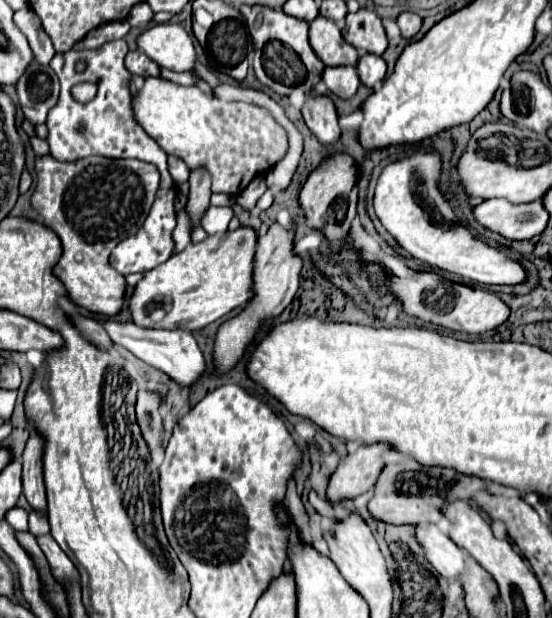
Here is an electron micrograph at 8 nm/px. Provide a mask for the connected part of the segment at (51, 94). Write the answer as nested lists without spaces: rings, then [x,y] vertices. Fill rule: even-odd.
[[[33,62],[17,84],[19,106],[27,120],[45,124],[49,110],[59,100],[59,78],[49,66]]]

